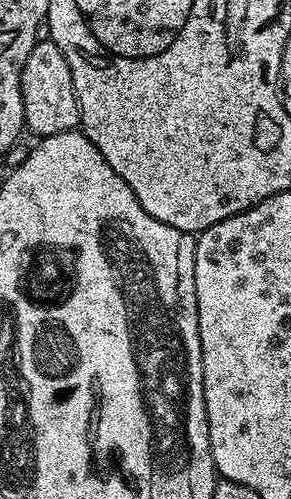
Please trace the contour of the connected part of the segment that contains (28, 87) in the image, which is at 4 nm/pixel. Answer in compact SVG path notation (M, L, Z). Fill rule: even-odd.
M52 40L35 41L22 68L22 102L24 103L25 128L35 133L35 138L51 137L77 130L80 125L78 100L74 94L72 71L68 59Z

